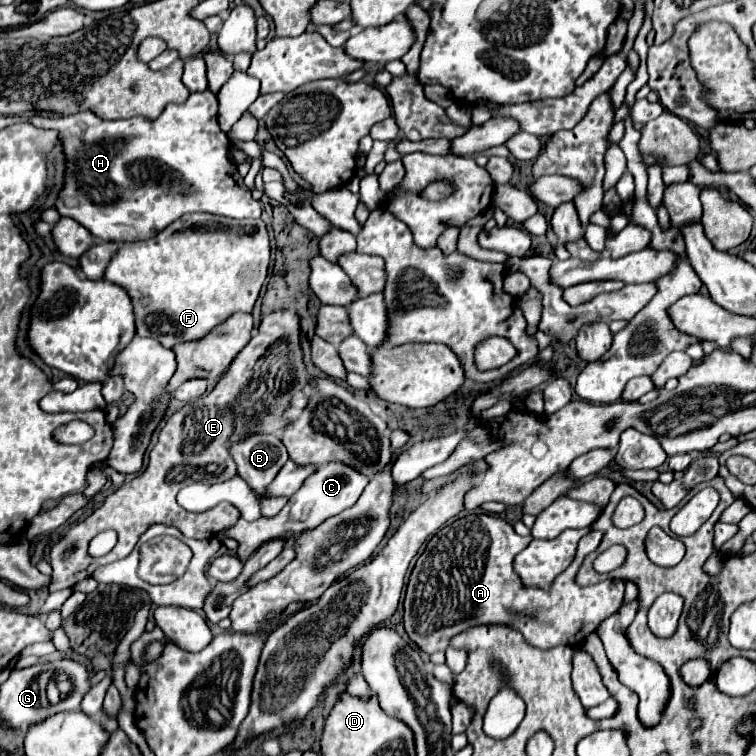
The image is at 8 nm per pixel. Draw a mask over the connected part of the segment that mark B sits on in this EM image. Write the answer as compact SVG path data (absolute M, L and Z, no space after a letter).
M275 434L245 436L229 452L237 464L239 476L255 490L263 492L287 462L287 450Z

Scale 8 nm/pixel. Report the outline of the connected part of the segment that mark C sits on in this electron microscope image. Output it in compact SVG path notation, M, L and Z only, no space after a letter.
M335 460L327 462L327 464L319 466L303 482L303 486L289 498L289 502L285 504L285 508L277 516L273 516L273 518L259 518L255 522L248 522L240 518L231 530L220 532L216 537L220 542L223 542L225 538L235 538L239 542L237 556L245 562L251 556L251 552L257 546L261 546L263 542L267 542L271 538L285 536L285 534L299 534L299 532L303 532L307 528L315 528L323 520L327 520L331 516L337 516L339 512L351 508L357 502L357 498L361 496L361 492L365 490L367 484L369 484L369 478L363 476L359 470L355 470L355 468L347 466L347 464L337 464Z

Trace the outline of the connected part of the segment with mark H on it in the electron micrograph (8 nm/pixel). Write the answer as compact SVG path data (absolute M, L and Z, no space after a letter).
M211 90L195 92L183 104L167 104L155 120L139 116L129 120L101 120L93 112L79 112L73 116L33 116L31 124L35 128L55 128L63 136L59 144L65 154L65 180L55 200L55 210L61 216L79 220L79 224L103 242L151 238L189 212L209 212L235 220L261 216L259 202L253 200L237 166L229 160L229 140L217 124L217 98Z

